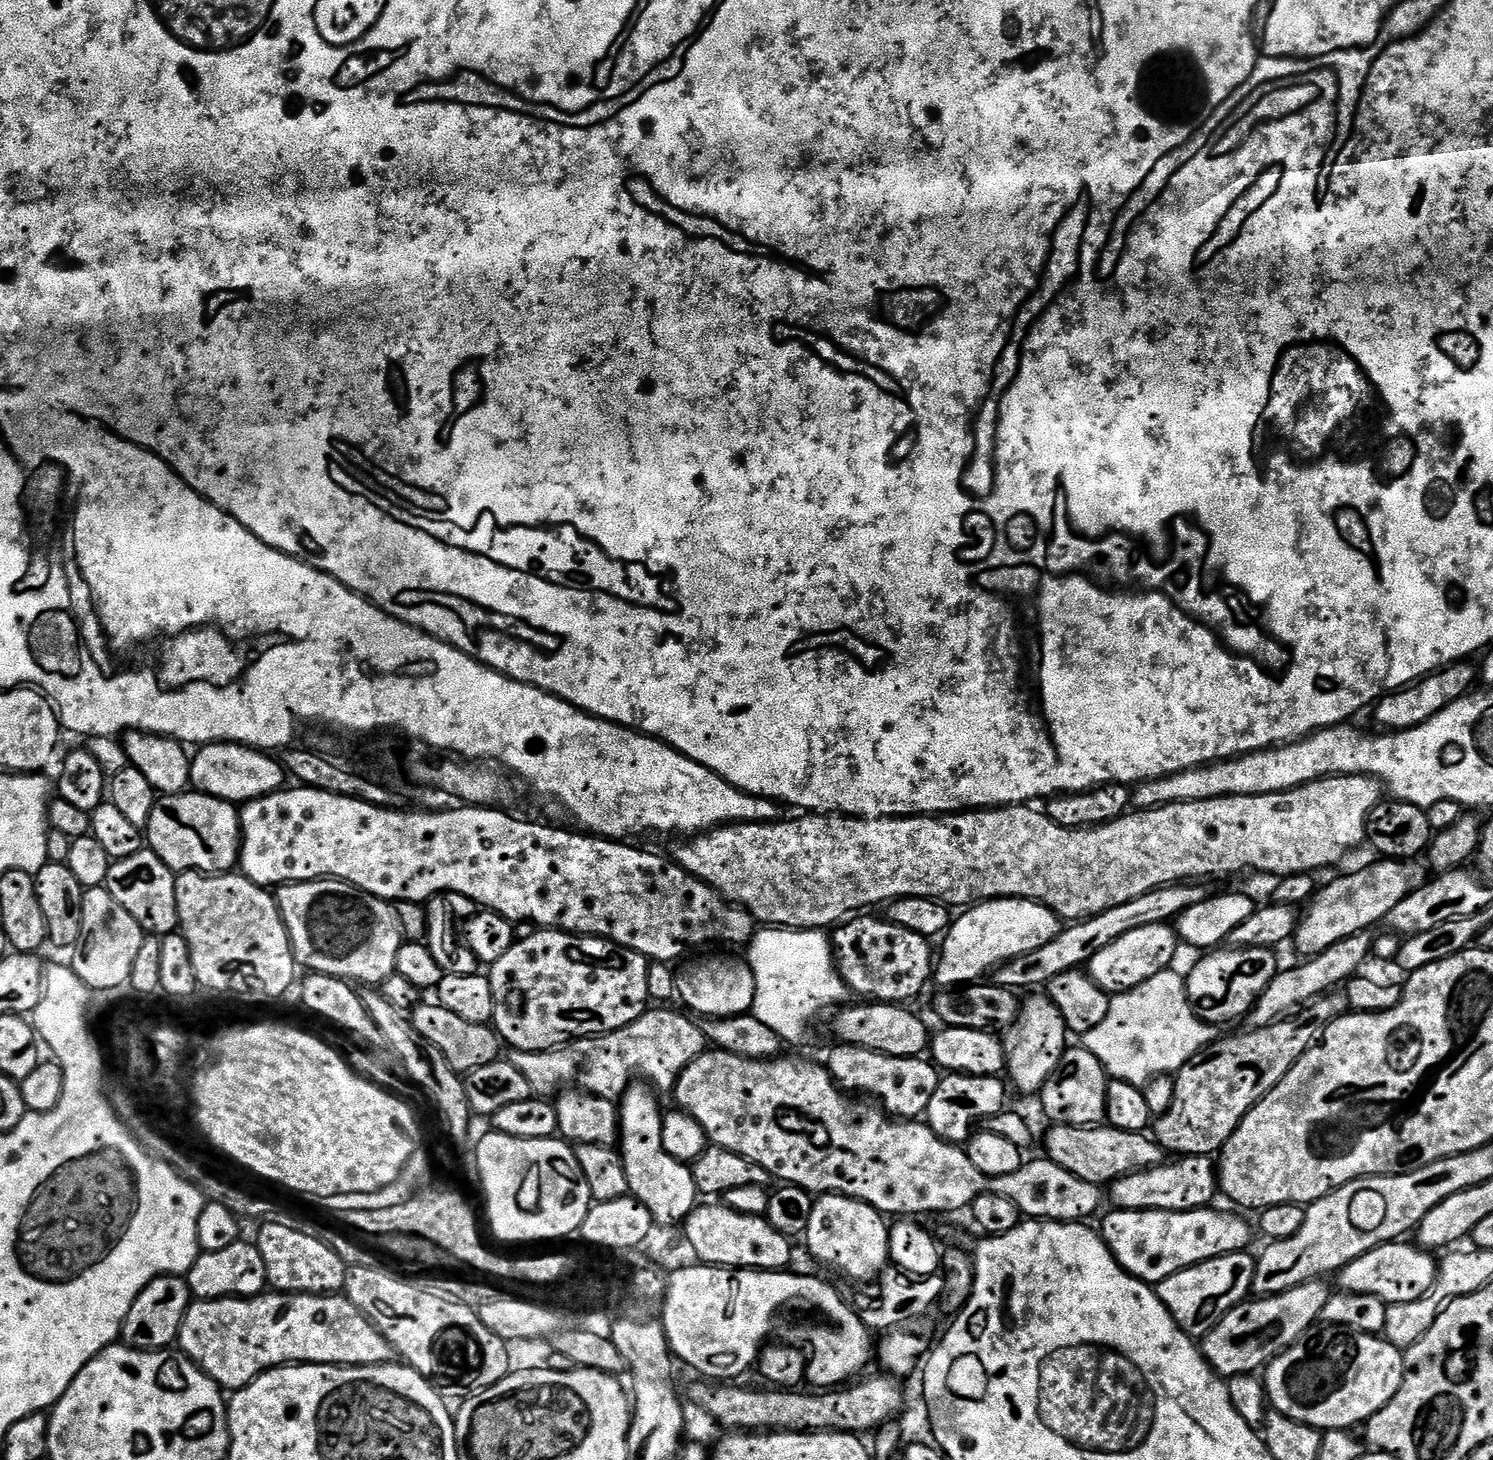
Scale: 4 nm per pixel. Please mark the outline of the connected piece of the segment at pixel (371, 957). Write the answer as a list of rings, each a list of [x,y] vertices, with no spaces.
[[[329,879],[281,884],[275,889],[274,895],[292,943],[296,963],[301,969],[308,968],[304,970],[322,976],[337,976],[340,980],[355,982],[360,986],[379,986],[396,971],[402,933],[395,907],[389,901],[363,892],[344,880]]]

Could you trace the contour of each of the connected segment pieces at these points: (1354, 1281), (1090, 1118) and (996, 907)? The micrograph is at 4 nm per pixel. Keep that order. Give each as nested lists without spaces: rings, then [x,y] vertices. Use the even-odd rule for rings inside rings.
[[[1393,1242],[1379,1244],[1374,1250],[1354,1258],[1338,1273],[1339,1287],[1345,1292],[1366,1294],[1382,1298],[1384,1304],[1401,1304],[1402,1302],[1418,1302],[1436,1285],[1438,1260],[1431,1251],[1425,1250],[1415,1243]]]
[[[1072,1046],[1065,1051],[1058,1062],[1054,1074],[1038,1093],[1040,1104],[1044,1107],[1044,1116],[1052,1124],[1065,1124],[1079,1128],[1091,1128],[1105,1123],[1108,1115],[1106,1098],[1110,1077],[1105,1072],[1102,1062],[1090,1054],[1083,1046]]]
[[[1020,897],[981,901],[963,912],[944,934],[942,954],[939,953],[934,966],[935,983],[942,988],[975,983],[1014,957],[1046,946],[1064,927],[1061,917],[1052,908]]]

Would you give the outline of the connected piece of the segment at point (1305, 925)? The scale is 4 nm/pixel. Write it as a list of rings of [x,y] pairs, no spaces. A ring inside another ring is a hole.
[[[1377,859],[1377,864],[1368,864],[1349,876],[1340,876],[1328,885],[1321,887],[1307,905],[1308,913],[1299,917],[1294,945],[1301,957],[1311,958],[1322,950],[1334,946],[1334,942],[1357,936],[1359,932],[1368,932],[1376,923],[1387,921],[1390,910],[1402,902],[1414,890],[1412,876],[1408,873],[1407,863]]]

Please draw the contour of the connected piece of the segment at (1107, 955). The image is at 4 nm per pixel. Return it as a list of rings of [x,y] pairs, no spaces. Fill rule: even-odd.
[[[1171,923],[1138,926],[1138,930],[1122,934],[1122,938],[1110,942],[1106,950],[1094,954],[1094,958],[1086,966],[1086,971],[1103,992],[1129,992],[1134,990],[1134,986],[1142,986],[1142,982],[1154,978],[1154,974],[1169,971],[1175,965],[1172,963],[1176,960],[1176,951],[1179,948],[1182,948],[1182,941]]]

